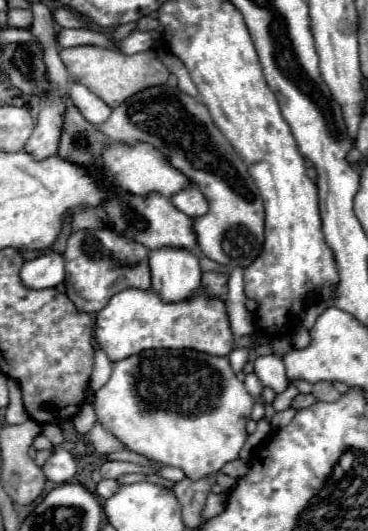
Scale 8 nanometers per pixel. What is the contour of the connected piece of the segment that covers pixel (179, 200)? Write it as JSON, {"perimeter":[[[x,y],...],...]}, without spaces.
{"perimeter":[[[190,187],[172,195],[170,201],[174,207],[178,207],[182,213],[190,217],[202,217],[204,213],[208,213],[208,201],[204,201],[204,195],[196,187]]]}

